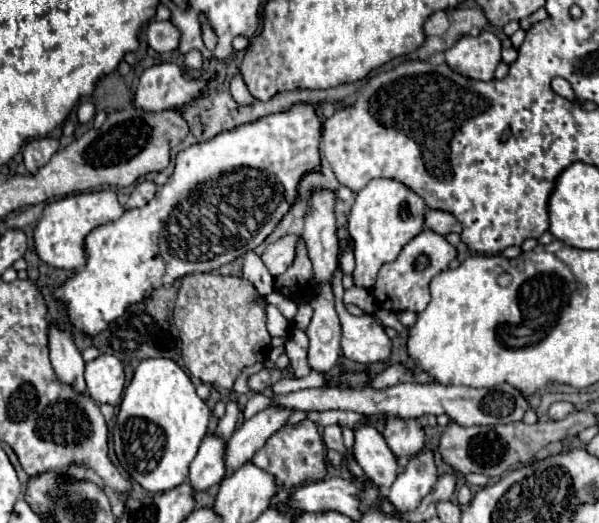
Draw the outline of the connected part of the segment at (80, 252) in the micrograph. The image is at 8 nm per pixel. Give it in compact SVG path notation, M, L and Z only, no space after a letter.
M112 190L82 192L82 194L72 194L72 196L48 202L34 228L36 254L40 256L42 262L46 262L52 268L78 270L80 266L86 264L86 252L84 252L86 234L96 226L118 220L122 214L124 214L124 208L118 204L118 198Z

